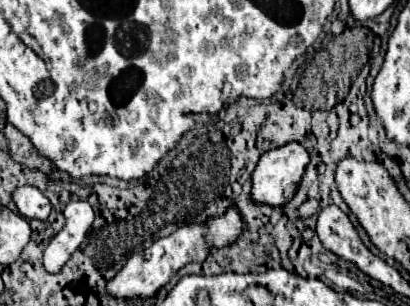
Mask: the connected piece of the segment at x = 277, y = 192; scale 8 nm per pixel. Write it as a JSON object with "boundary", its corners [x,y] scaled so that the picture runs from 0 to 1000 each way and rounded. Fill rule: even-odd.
{"boundary":[[[707,464],[698,477],[683,477],[673,490],[639,503],[629,523],[629,542],[620,549],[620,569],[615,569],[615,627],[610,627],[615,660],[678,673],[678,667],[698,667],[702,654],[712,654],[712,641],[737,588],[751,523],[756,523],[751,497],[727,464]]]}

